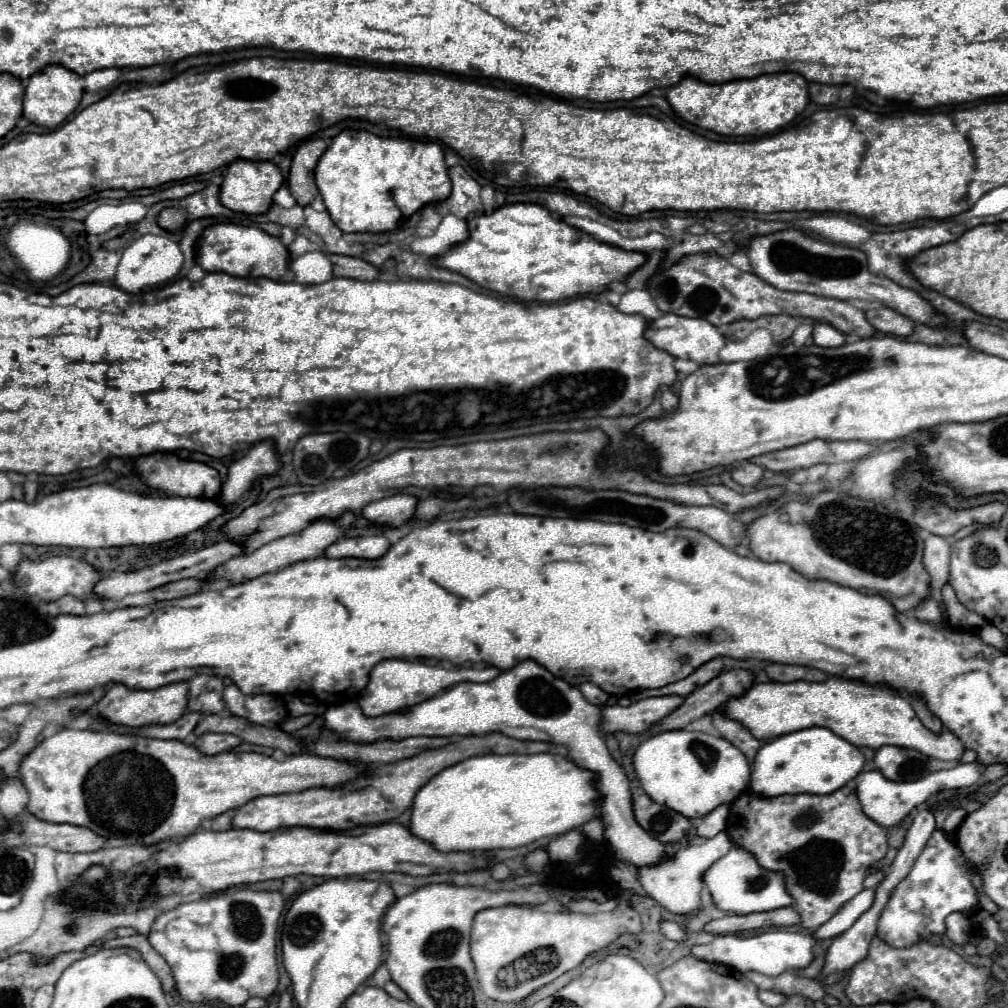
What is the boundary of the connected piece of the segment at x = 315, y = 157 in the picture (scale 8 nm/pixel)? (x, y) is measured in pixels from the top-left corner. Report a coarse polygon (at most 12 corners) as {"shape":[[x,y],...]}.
{"shape":[[326,142],[300,144],[288,176],[288,190],[300,206],[318,194],[314,168]]}

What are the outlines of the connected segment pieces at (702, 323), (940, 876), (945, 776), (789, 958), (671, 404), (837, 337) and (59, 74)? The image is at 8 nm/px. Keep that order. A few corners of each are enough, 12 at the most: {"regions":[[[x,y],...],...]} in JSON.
{"regions":[[[664,314],[644,338],[674,358],[716,364],[726,338],[704,318]],[[934,830],[892,890],[876,936],[914,946],[972,916],[978,870]],[[958,764],[916,782],[878,770],[856,776],[864,814],[898,826],[942,788],[974,786],[982,764]],[[808,932],[716,936],[692,948],[706,962],[780,976],[814,960]],[[664,390],[660,402],[666,412],[674,412],[678,396]],[[816,322],[816,346],[844,346],[846,336],[834,326]],[[46,66],[27,80],[23,115],[56,128],[80,104],[84,78]]]}

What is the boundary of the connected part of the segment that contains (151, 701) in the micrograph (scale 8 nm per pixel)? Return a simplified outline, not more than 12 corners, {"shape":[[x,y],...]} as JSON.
{"shape":[[186,682],[156,690],[114,684],[96,712],[116,726],[172,724]]}

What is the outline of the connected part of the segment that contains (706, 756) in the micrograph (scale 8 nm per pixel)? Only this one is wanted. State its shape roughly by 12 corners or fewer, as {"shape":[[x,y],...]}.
{"shape":[[672,730],[634,752],[642,790],[686,818],[750,784],[724,738]]}

